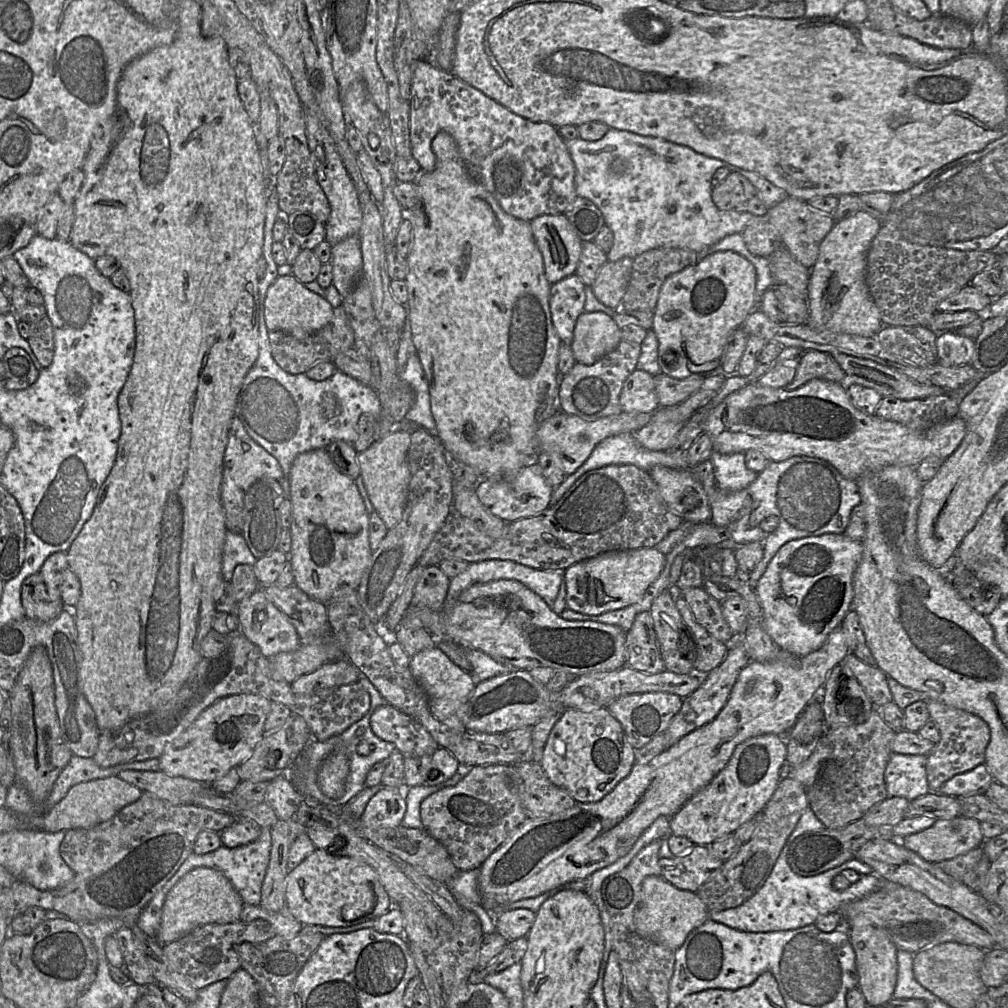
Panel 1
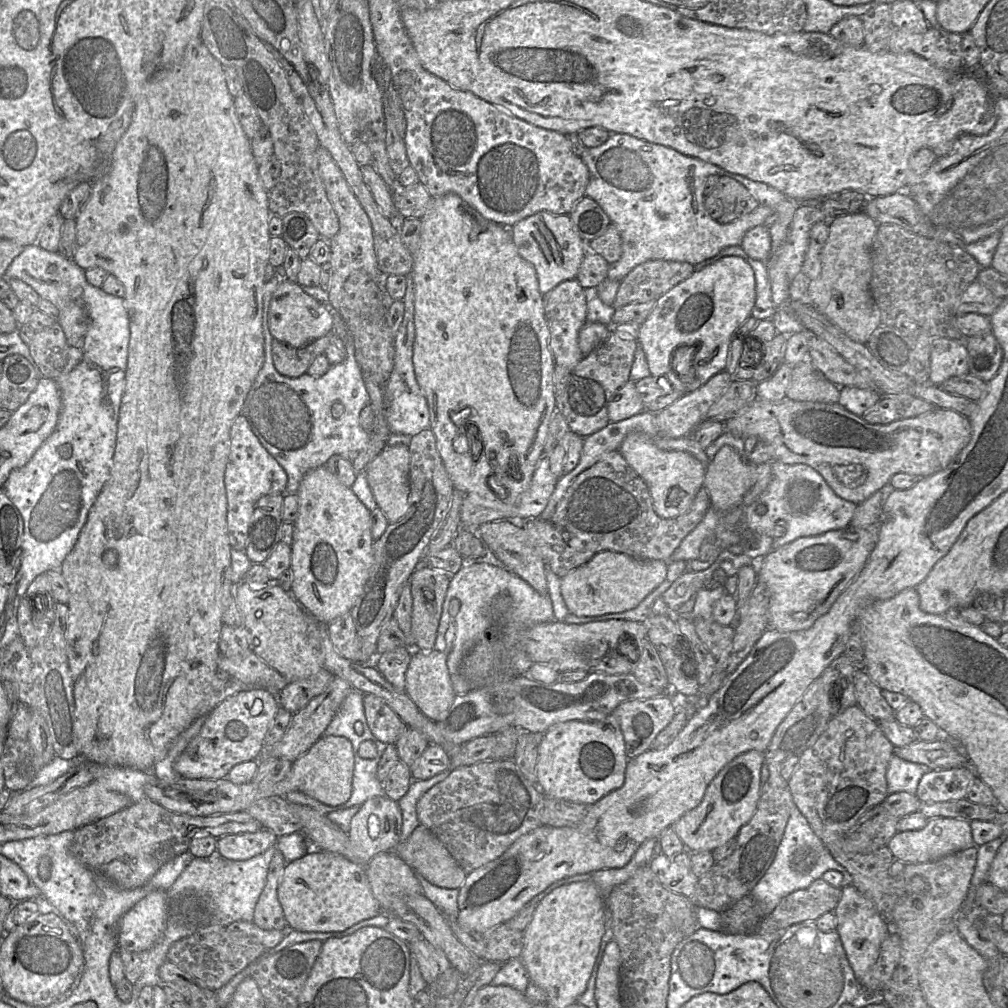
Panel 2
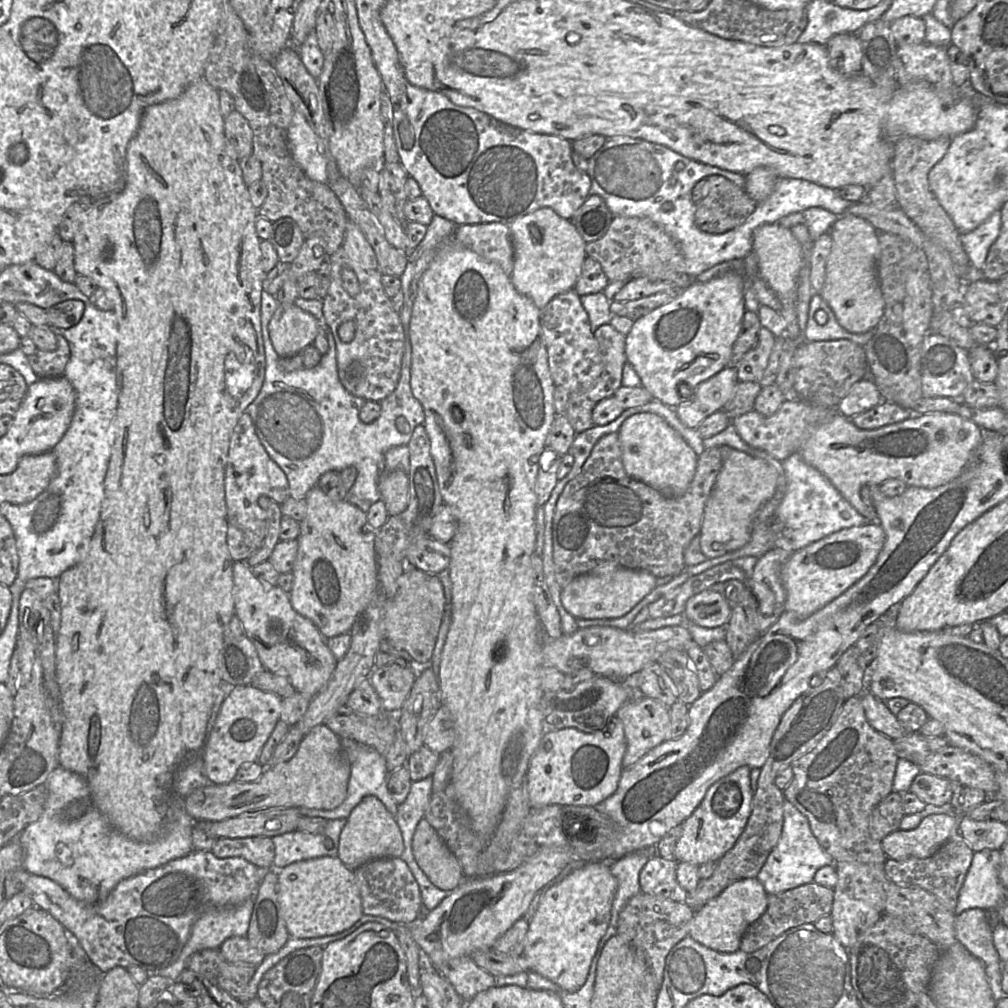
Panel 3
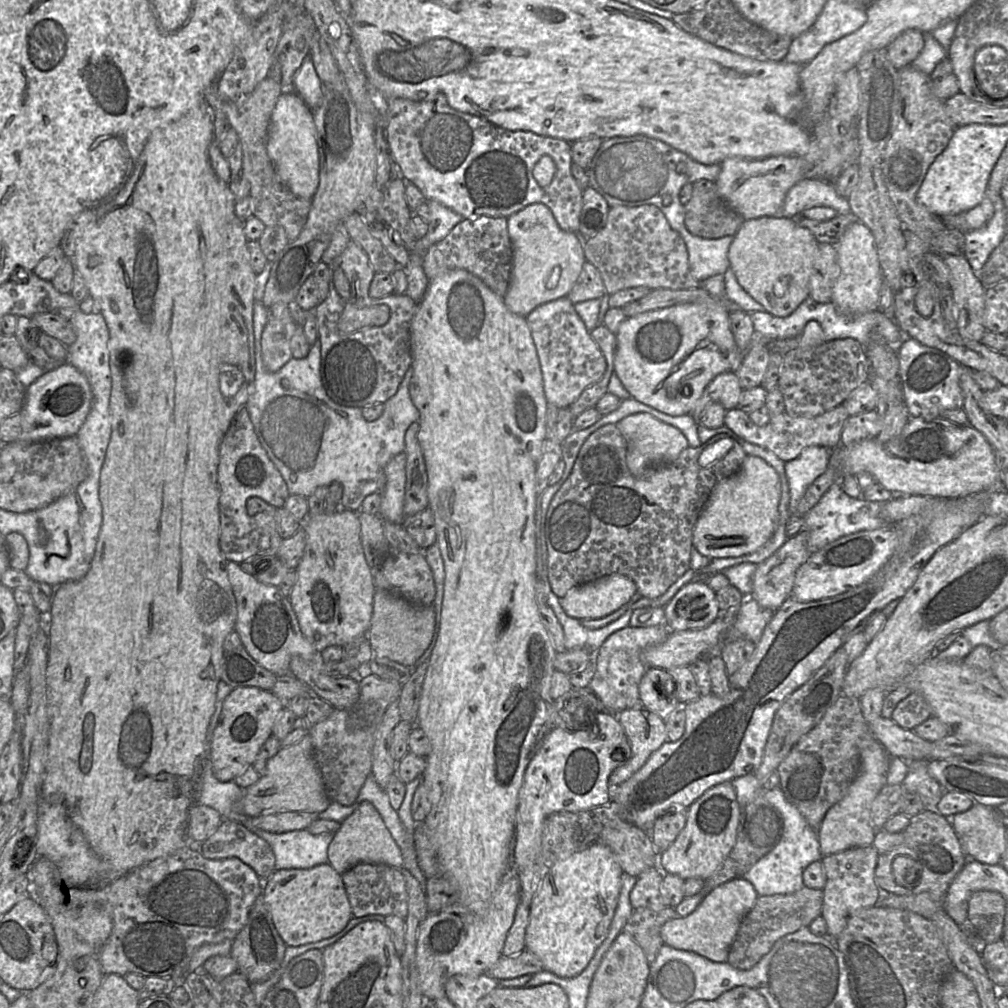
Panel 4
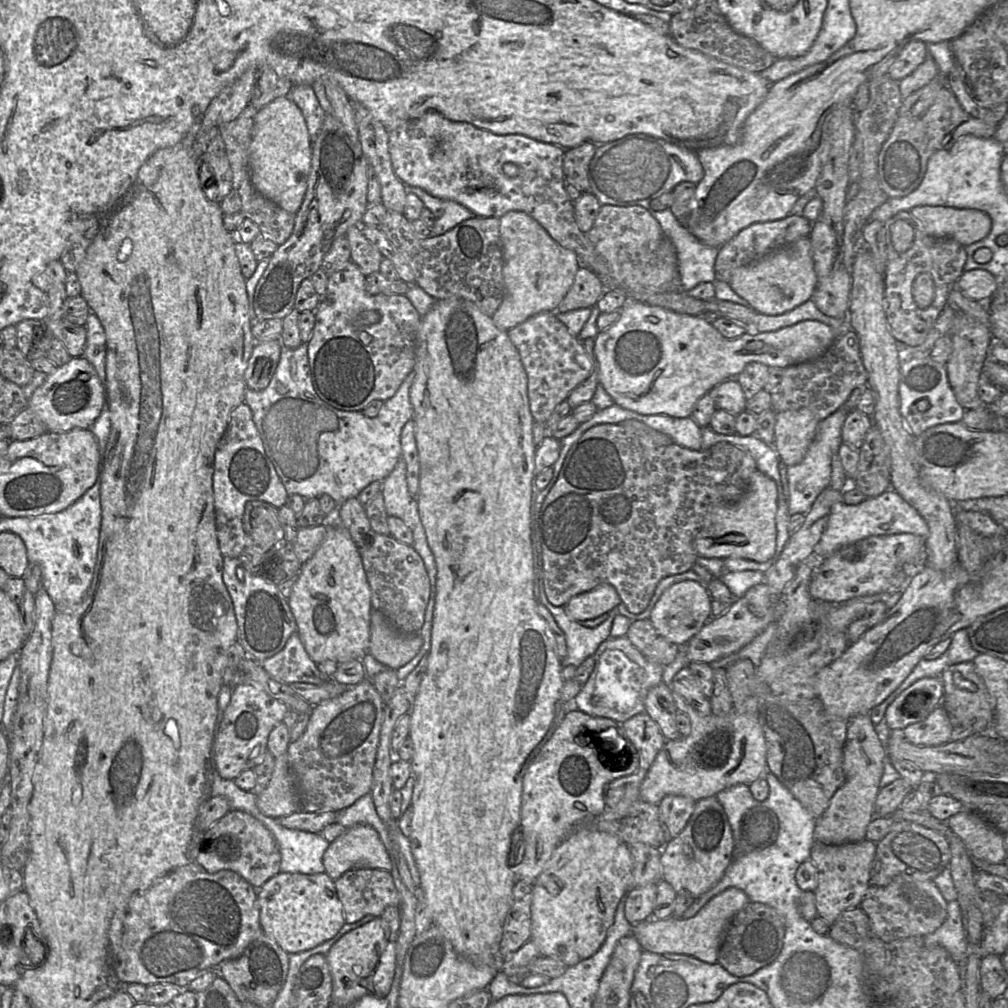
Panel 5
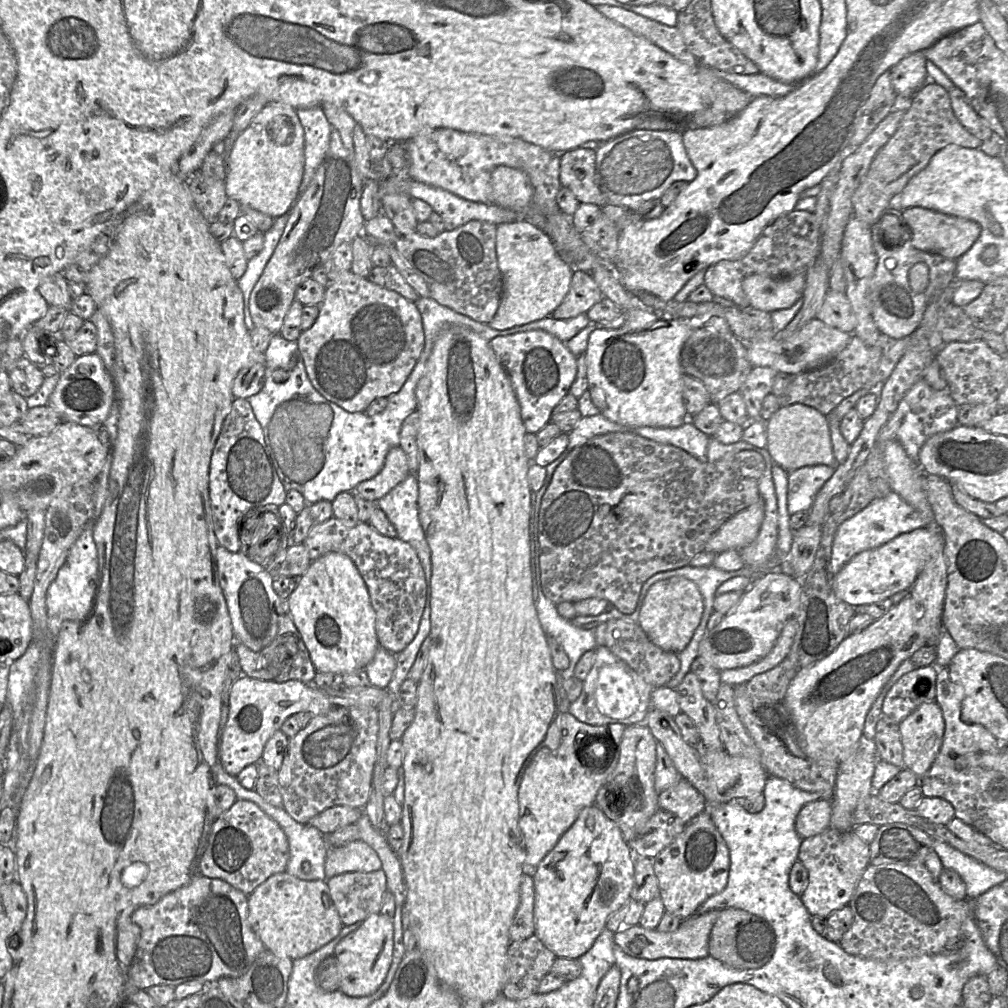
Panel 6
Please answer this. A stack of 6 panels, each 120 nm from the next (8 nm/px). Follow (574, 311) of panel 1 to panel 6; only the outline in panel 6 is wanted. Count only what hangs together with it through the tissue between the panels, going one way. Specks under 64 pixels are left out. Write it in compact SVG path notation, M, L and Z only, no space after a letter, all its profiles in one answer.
M543 330L497 336L490 340L490 346L510 378L526 432L529 434L538 433L550 422L554 408L569 393L577 375L577 357L569 351L566 343Z

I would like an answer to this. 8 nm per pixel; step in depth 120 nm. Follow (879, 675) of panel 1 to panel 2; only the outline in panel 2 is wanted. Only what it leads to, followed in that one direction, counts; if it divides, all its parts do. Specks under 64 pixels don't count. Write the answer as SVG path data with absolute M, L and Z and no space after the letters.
M857 670L855 674L855 690L857 705L866 715L882 722L895 719L895 712L885 700L882 690L871 680L864 670Z

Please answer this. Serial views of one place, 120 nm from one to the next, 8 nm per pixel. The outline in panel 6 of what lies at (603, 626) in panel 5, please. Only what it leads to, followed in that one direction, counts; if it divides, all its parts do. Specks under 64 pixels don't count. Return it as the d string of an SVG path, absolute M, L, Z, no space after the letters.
M538 589L536 596L536 611L547 637L560 644L569 657L570 664L567 669L559 672L563 680L574 677L576 665L582 655L598 647L595 630L585 630L574 626L571 620L559 615L556 604L552 603L544 594L543 589Z

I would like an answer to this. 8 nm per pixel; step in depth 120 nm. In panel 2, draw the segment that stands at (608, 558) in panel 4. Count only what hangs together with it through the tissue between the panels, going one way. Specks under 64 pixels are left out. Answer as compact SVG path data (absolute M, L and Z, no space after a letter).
M620 451L607 453L591 467L582 471L567 488L549 520L540 517L523 524L531 544L547 568L560 578L585 564L599 552L611 550L640 560L670 561L682 540L701 522L710 507L709 493L703 486L686 512L674 518L662 518L654 510L652 498L644 480L626 462Z

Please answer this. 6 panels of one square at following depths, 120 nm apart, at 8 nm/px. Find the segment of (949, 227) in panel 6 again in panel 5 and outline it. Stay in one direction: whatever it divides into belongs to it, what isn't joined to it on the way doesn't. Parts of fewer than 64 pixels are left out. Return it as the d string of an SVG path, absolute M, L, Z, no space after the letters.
M917 206L909 213L925 234L951 238L965 247L985 238L992 225L990 216L977 209Z

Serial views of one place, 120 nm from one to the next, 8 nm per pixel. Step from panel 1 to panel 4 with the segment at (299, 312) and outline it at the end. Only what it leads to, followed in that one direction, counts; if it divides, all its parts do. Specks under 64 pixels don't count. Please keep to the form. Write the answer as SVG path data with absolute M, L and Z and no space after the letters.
M269 319L261 338L262 361L268 372L279 371L293 356L290 341L297 325L293 321Z

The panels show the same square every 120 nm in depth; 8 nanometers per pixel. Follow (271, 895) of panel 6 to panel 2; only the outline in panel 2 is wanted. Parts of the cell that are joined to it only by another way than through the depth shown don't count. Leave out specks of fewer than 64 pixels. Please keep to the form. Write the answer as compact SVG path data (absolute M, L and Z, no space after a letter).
M312 845L310 852L302 858L286 863L278 888L278 898L287 927L300 932L341 932L381 913L366 876L365 865L353 863L340 854L318 850Z

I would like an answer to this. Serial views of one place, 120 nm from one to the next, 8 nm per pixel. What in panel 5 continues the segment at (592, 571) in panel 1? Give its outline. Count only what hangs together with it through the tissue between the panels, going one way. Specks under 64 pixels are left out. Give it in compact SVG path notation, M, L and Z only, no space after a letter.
M602 584L573 596L564 607L570 618L581 622L609 613L620 603L616 589L610 584Z

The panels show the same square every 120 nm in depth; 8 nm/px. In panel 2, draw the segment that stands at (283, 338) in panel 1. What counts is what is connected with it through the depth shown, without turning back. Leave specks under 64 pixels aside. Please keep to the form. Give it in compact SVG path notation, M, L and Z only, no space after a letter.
M330 335L323 336L302 348L293 348L273 339L272 358L275 369L283 376L298 378L307 373L308 368L329 345Z

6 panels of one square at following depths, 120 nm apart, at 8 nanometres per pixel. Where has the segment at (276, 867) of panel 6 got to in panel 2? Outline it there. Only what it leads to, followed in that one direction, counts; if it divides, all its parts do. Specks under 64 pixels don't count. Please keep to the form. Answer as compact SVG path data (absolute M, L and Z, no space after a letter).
M269 829L254 833L230 834L217 841L217 855L229 860L248 860L276 846L277 836Z

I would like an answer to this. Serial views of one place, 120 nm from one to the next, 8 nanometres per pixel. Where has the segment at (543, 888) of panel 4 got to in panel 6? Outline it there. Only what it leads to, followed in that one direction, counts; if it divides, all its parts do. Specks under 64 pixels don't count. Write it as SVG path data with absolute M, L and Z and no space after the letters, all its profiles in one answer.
M596 804L580 811L573 825L534 869L535 935L556 957L578 960L591 949L596 939L606 929L606 922L610 916L631 898L635 859L619 826Z

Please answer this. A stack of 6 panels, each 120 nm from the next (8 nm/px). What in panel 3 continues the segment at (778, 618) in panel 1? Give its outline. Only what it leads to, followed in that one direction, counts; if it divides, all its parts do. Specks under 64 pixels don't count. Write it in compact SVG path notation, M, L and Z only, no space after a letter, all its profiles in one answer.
M867 522L832 533L793 552L781 571L786 591L784 611L804 620L837 598L859 581L876 562L885 542L885 533L877 522Z

